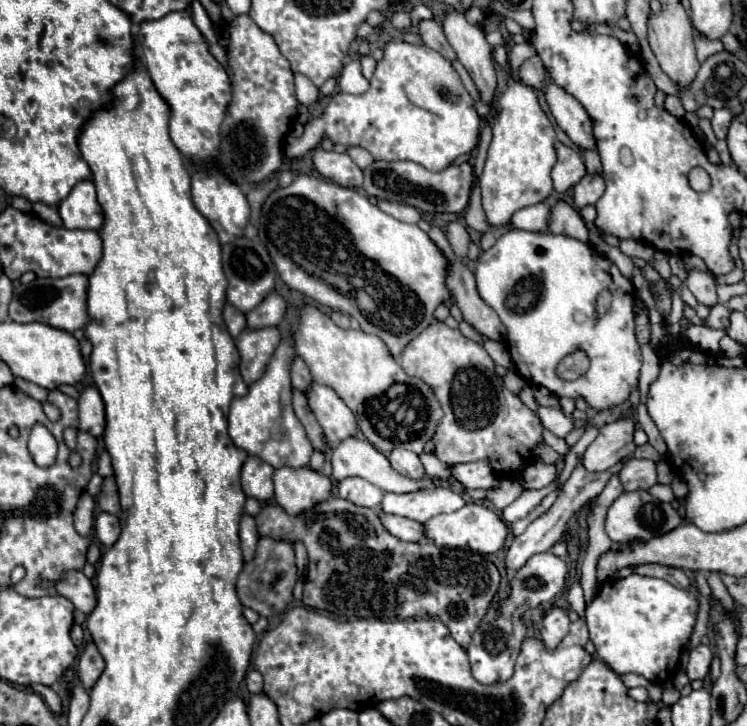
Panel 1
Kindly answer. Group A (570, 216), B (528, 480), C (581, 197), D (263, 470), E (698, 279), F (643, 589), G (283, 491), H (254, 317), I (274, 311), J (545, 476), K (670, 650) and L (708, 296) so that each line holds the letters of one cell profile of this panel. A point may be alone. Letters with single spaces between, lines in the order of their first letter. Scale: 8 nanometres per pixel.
A
B J
C
D
E L
F K
G
H I

